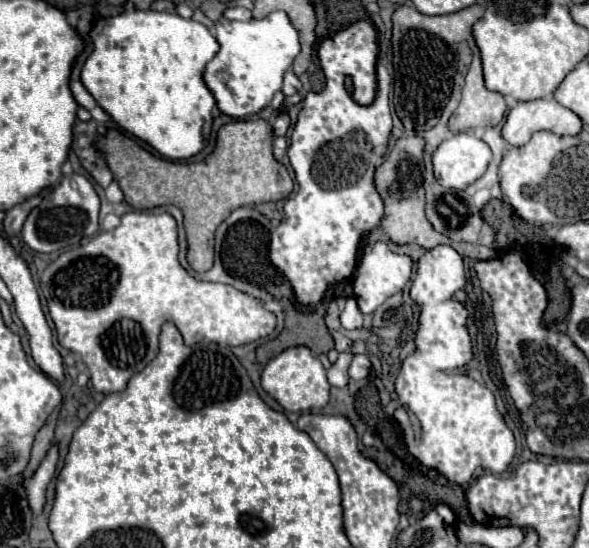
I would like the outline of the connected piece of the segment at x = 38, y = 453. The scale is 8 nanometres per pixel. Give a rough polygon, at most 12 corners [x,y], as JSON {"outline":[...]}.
{"outline":[[54,417],[38,431],[22,479],[34,475],[54,437]]}

